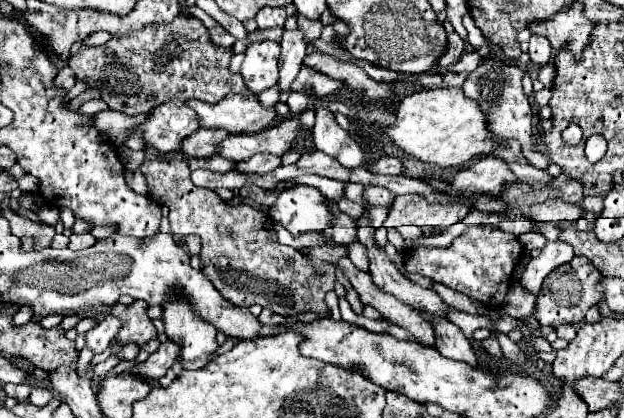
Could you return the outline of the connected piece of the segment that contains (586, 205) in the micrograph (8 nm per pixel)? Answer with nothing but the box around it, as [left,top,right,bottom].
[578,196,603,217]

